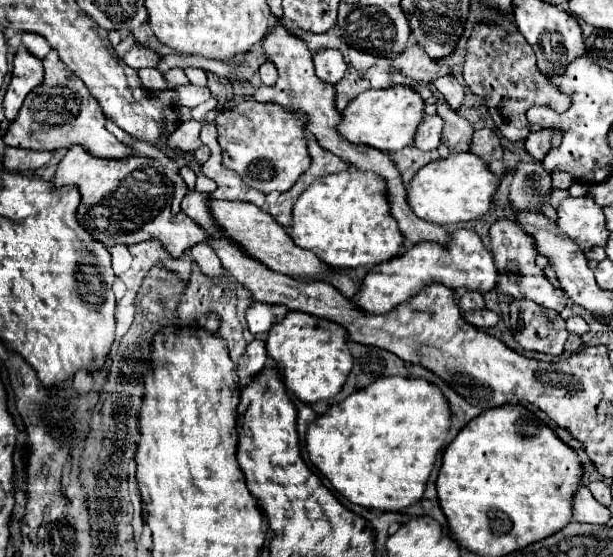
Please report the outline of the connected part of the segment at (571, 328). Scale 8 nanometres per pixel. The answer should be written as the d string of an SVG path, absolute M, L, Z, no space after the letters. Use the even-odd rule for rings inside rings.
M571 317L571 319L567 321L567 331L569 331L569 333L575 333L575 335L583 335L583 333L589 331L589 325L587 325L585 319L581 319L581 317Z

